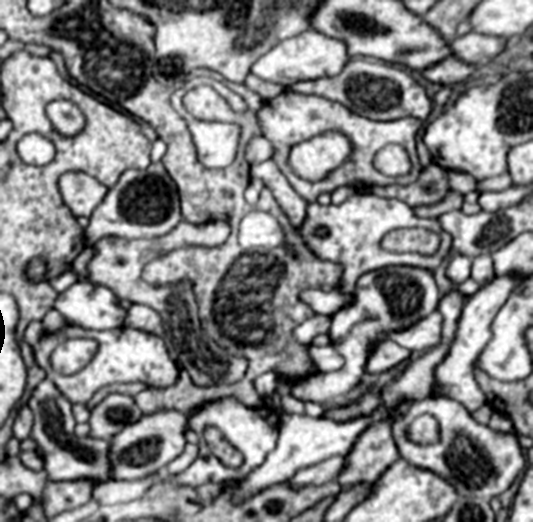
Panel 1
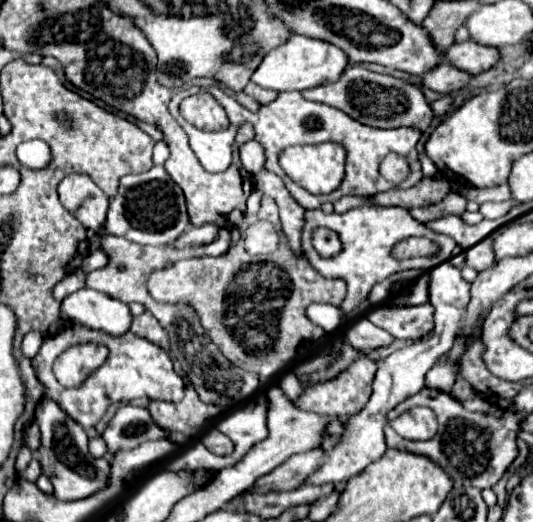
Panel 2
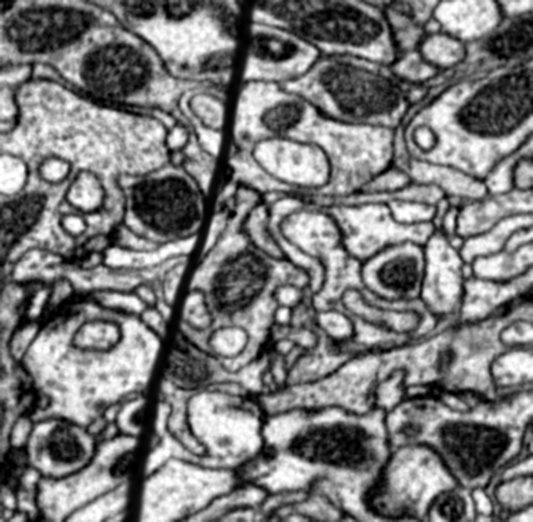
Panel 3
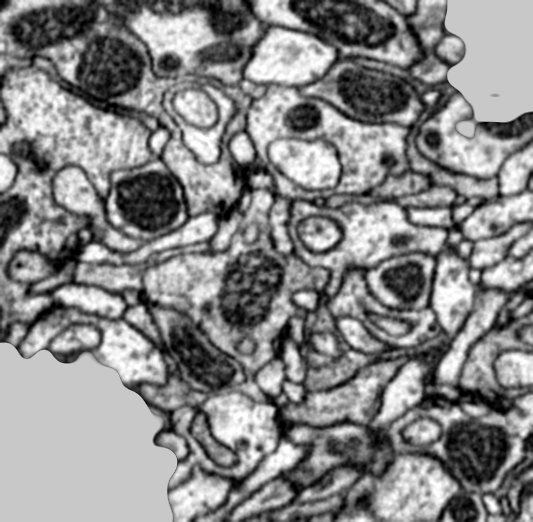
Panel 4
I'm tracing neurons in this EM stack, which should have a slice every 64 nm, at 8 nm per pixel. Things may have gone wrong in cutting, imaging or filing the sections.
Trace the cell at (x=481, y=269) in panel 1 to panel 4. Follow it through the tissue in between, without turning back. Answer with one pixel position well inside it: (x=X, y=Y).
(x=489, y=252)

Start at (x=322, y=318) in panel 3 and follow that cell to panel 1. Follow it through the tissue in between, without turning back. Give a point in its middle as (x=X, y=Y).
(x=386, y=354)

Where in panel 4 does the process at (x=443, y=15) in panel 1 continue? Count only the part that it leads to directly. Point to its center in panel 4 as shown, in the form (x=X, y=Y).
(x=433, y=9)

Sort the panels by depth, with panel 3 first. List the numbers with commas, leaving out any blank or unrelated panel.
3, 4, 2, 1

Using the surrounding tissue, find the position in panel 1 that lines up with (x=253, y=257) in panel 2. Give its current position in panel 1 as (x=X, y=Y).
(x=247, y=249)

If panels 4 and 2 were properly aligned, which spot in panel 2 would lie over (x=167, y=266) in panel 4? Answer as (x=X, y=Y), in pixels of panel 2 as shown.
(x=172, y=273)

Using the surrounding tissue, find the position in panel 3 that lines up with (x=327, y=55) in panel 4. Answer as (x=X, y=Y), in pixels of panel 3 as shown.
(x=313, y=52)

